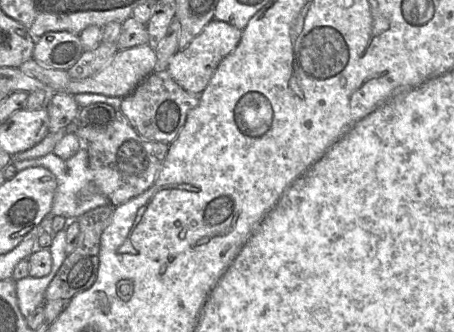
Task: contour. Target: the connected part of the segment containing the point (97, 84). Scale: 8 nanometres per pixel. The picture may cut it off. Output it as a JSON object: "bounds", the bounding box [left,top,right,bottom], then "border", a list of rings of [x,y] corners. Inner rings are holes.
{"bounds":[56,44,156,98],"border":[[[148,44],[119,50],[104,69],[88,78],[72,80],[67,89],[56,93],[95,93],[123,98],[154,71],[156,60],[155,51]]]}

